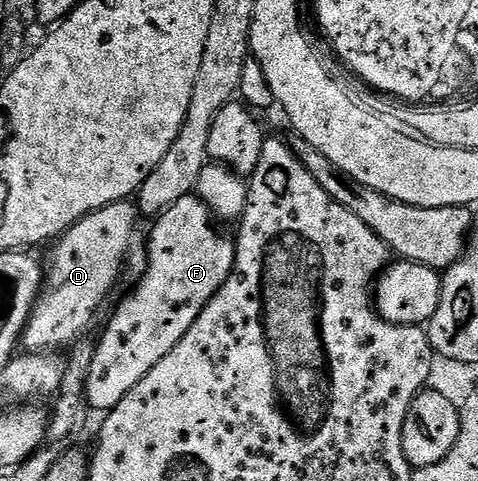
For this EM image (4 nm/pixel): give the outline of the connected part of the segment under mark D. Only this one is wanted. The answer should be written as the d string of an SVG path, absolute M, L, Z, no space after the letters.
M135 201L115 202L93 214L86 215L71 226L65 234L55 239L52 250L52 263L46 266L46 281L41 289L40 297L32 308L28 323L24 326L22 346L25 351L35 352L41 348L64 348L76 342L84 334L93 329L92 321L96 313L104 306L104 301L112 294L116 281L120 278L124 266L139 271L146 262L146 230L140 227L142 215Z

